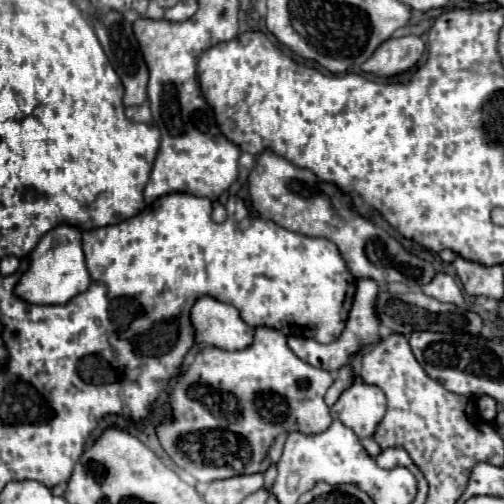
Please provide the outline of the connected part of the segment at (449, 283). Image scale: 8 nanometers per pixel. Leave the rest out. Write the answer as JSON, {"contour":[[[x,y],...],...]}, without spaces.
{"contour":[[[436,273],[434,279],[422,287],[422,293],[426,293],[428,297],[434,297],[438,301],[444,303],[452,303],[452,305],[462,305],[464,297],[460,287],[456,285],[454,277],[450,277],[448,273]]]}

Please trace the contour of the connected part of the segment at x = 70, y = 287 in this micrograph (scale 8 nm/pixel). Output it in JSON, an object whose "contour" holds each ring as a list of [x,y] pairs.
{"contour":[[[58,225],[48,231],[30,253],[30,267],[16,285],[16,295],[34,305],[62,305],[90,285],[90,273],[84,263],[80,231],[72,225]]]}

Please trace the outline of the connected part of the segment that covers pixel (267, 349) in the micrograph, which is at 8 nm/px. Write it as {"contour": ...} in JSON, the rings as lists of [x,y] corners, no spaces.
{"contour":[[[258,327],[254,343],[248,349],[224,351],[210,347],[196,355],[194,363],[184,369],[182,377],[176,379],[170,391],[168,405],[174,411],[174,421],[160,423],[156,431],[164,451],[172,457],[172,461],[202,483],[260,473],[260,467],[274,445],[276,435],[288,435],[292,431],[322,433],[330,427],[332,417],[328,405],[324,403],[324,393],[332,383],[332,373],[316,369],[292,353],[284,333],[270,327]]]}

